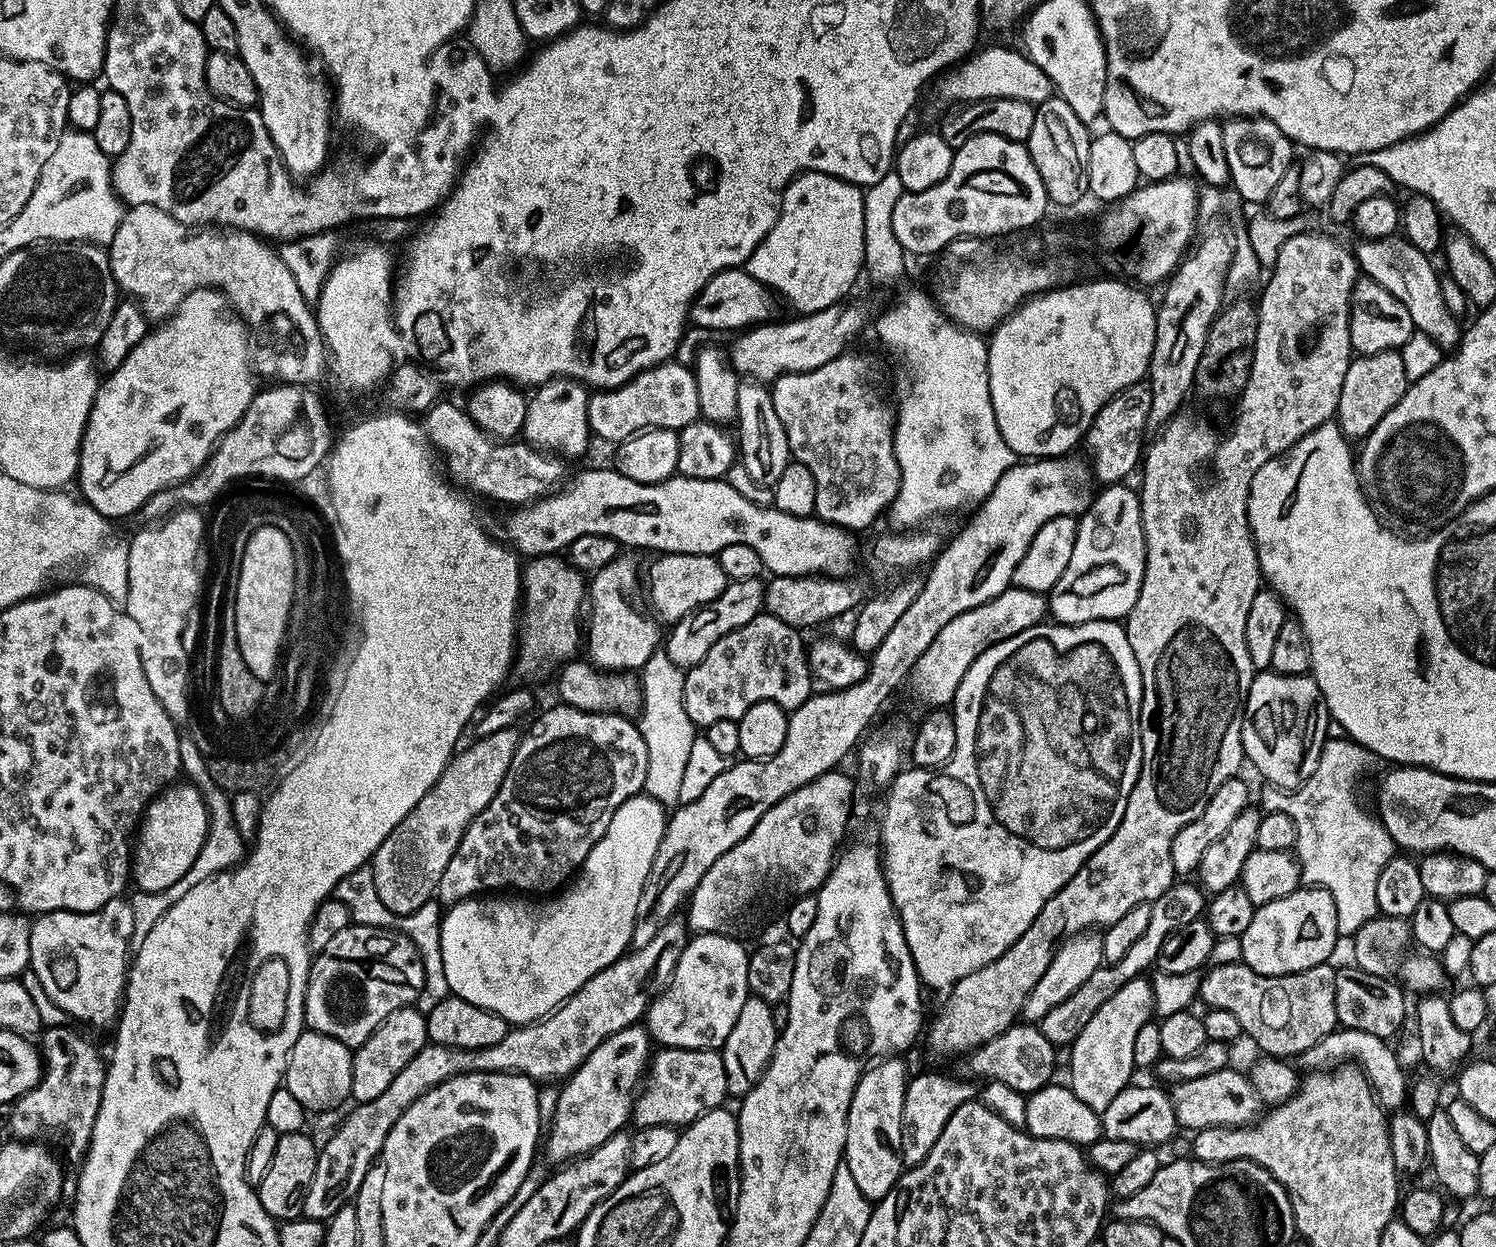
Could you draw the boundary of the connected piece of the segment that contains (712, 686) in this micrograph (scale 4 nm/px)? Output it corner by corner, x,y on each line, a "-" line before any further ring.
761,614
748,620
738,630
718,638
710,648
710,654
698,662
698,666
687,669
684,678
684,709
693,724
701,729
710,726
710,722
723,720
739,721
758,702
774,702
779,708
791,710
802,706
813,695
814,677
808,665
805,641
800,641
801,633
777,616

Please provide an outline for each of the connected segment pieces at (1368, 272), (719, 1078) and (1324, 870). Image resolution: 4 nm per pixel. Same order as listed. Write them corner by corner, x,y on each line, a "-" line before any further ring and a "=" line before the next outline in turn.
1391,236
1374,240
1363,239
1354,255
1359,271
1369,280
1386,286
1410,310
1413,329
1419,335
1428,337
1442,350
1452,350
1462,339
1462,324
1456,321
1454,313
1444,301
1444,288
1440,285
1440,276
1431,264
1431,257
1413,246
1402,236
=
663,1047
658,1051
660,1064
668,1071
672,1085
663,1092
662,1089
656,1088
654,1079
645,1079
646,1088
642,1088
633,1101
631,1119
637,1129
656,1125
685,1128
696,1121
704,1111
721,1107
725,1103
728,1096
725,1062
717,1049
=
1332,738
1332,806
1314,814
1310,826
1298,826
1294,856
1300,865
1300,878
1305,885
1325,888
1336,903
1340,936
1352,938
1363,924
1377,915
1375,887
1388,860
1394,856
1394,843
1383,825
1367,816
1356,801
1356,779
1364,768
1365,749
1348,738

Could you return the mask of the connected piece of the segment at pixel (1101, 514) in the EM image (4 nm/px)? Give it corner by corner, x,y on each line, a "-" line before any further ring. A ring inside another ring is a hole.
1117,482
1107,485
1099,495
1096,494
1091,508
1079,517
1076,525
1076,542
1072,556
1092,558
1100,562
1114,562
1120,566
1120,576
1114,586
1106,588
1096,596
1096,608
1092,608
1092,598
1074,598
1074,596
1051,596
1046,600
1053,621
1062,618
1062,624
1082,624
1082,618
1086,622
1098,620
1098,614
1102,614
1102,620
1123,621
1130,614
1134,602
1138,602
1138,594
1142,590
1142,578
1144,577
1144,527
1140,521
1140,498
1135,491
1127,488
1127,483

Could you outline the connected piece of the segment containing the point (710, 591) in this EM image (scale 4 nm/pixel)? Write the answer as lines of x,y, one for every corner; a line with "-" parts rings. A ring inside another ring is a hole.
664,554
659,559
648,576
648,592
652,595
652,608
657,612
655,615
665,625
671,626
695,608
714,602
714,598
721,596
730,583
716,556

